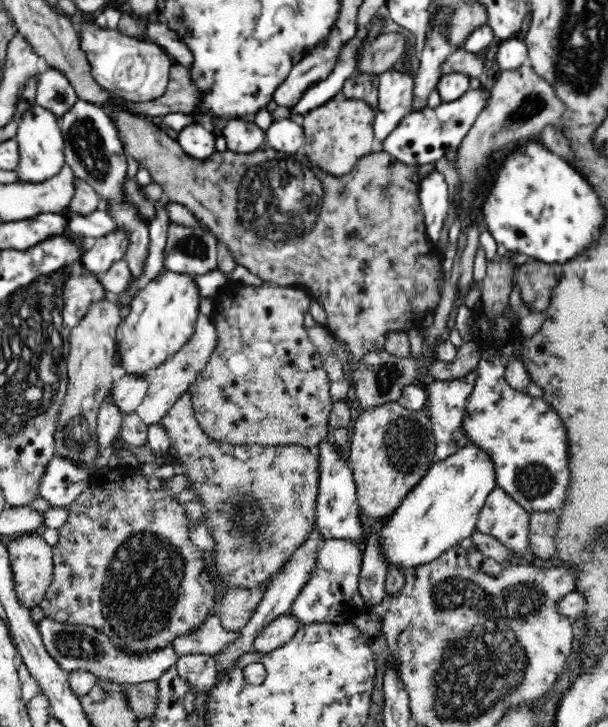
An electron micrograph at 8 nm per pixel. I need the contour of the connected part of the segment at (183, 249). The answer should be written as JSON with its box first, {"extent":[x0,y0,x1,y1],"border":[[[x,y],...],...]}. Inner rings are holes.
{"extent":[164,223,217,274],"border":[[[170,223],[167,228],[164,265],[180,274],[208,274],[217,268],[217,237],[202,227]]]}

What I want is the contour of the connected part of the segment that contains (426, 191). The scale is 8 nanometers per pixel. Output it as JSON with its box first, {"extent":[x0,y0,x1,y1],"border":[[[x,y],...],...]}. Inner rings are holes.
{"extent":[418,170,450,245],"border":[[[436,170],[421,178],[418,200],[423,210],[427,240],[437,245],[450,208],[448,185],[445,176]]]}

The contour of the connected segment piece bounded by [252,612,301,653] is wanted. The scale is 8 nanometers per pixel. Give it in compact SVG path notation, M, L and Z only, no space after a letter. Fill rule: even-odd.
M286 613L275 618L256 636L252 649L256 652L267 653L279 646L284 646L296 634L300 620Z

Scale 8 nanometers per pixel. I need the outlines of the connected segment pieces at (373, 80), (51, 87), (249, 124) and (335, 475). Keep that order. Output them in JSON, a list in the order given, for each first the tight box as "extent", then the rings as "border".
[{"extent":[340,71,379,110],"border":[[[355,71],[350,78],[346,78],[340,95],[348,99],[360,99],[374,110],[378,109],[379,75]]]},{"extent":[36,66,78,119],"border":[[[51,66],[46,73],[39,73],[37,77],[36,105],[48,110],[56,119],[62,118],[78,100],[72,83],[63,72]]]},{"extent":[220,118,265,154],"border":[[[251,118],[224,121],[220,126],[220,136],[226,141],[227,150],[236,154],[254,152],[265,140],[265,132]]]},{"extent":[314,438,366,545],"border":[[[327,438],[319,442],[314,449],[320,464],[320,483],[315,511],[315,526],[324,540],[340,539],[351,540],[356,544],[364,545],[366,526],[360,518],[361,509],[357,501],[357,489],[350,462],[344,461],[341,450],[336,450],[333,440]]]}]

